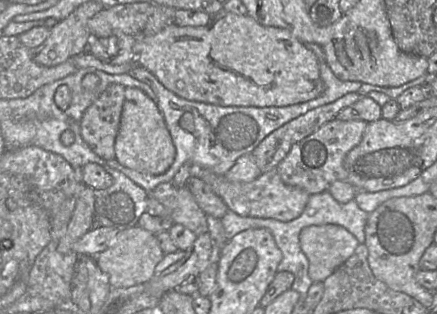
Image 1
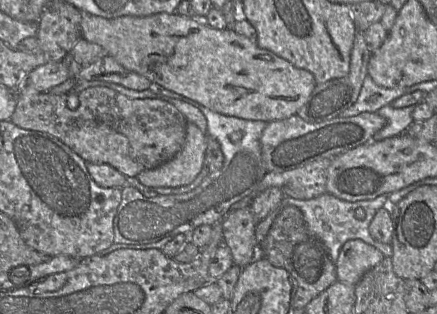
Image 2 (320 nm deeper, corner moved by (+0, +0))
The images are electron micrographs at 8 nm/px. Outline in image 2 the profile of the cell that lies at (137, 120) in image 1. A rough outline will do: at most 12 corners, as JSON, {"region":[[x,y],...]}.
{"region":[[192,122],[180,152],[137,179],[180,187],[204,166],[207,135]]}

